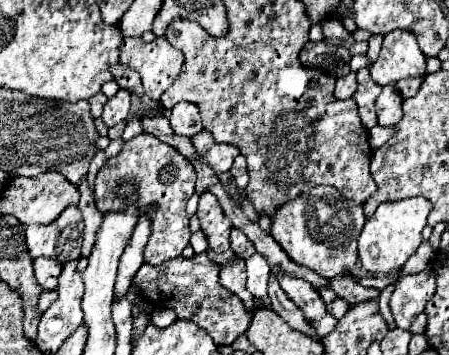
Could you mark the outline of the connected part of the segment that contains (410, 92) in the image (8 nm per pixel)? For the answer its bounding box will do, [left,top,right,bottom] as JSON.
[397,77,425,99]

